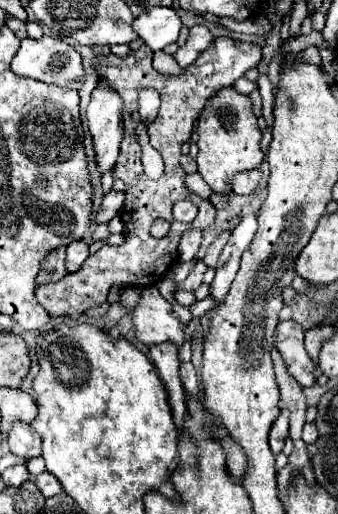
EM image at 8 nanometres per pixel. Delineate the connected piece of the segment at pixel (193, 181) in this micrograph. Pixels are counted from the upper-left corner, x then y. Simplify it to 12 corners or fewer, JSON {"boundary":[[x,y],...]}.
{"boundary":[[200,173],[186,175],[186,187],[202,199],[212,195]]}

